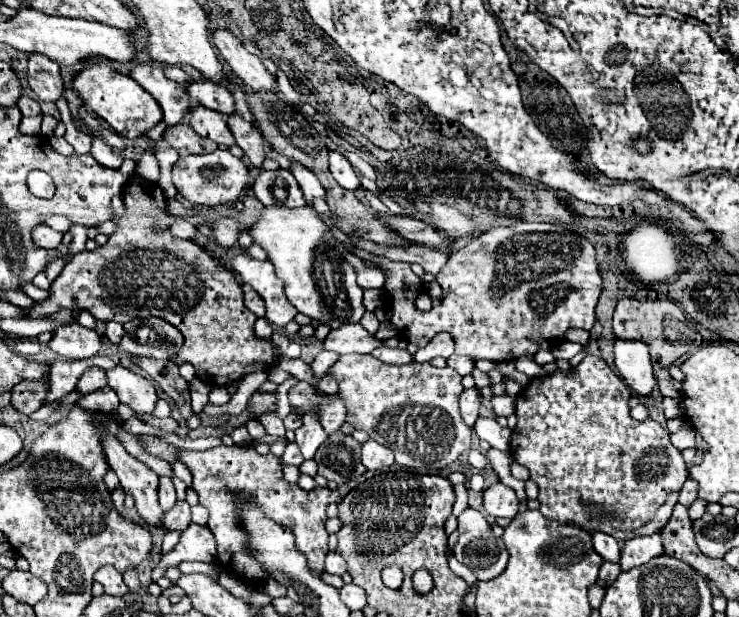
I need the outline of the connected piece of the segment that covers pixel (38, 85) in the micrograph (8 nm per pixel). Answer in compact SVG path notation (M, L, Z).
M30 54L26 80L28 80L32 92L42 102L56 102L56 100L64 98L64 82L62 82L58 64L50 62L50 58L46 58L42 54Z

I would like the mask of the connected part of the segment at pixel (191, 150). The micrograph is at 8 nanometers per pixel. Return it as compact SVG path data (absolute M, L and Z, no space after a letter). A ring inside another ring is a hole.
M182 124L182 126L174 126L174 128L166 130L164 138L170 142L170 146L174 146L178 150L180 156L210 154L210 152L218 150L216 142L210 142L210 140L202 138L200 134L196 134L190 124Z

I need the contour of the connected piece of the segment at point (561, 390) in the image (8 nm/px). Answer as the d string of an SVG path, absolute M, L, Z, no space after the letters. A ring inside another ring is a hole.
M588 354L572 372L556 372L540 378L532 378L516 398L518 424L512 432L510 454L512 458L530 470L530 478L538 484L540 512L558 522L582 526L596 532L600 518L604 518L604 534L618 540L630 540L634 536L648 536L660 532L672 516L672 508L678 502L688 468L686 462L670 442L668 430L664 430L652 418L636 422L630 416L628 400L630 390L616 376L610 366Z

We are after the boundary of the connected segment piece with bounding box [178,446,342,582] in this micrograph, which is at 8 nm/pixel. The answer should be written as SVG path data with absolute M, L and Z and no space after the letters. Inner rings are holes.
M222 446L222 448L204 450L204 452L184 450L178 454L178 458L190 468L194 476L192 488L200 496L200 504L208 508L210 512L208 528L218 542L218 552L230 550L230 570L238 578L246 582L258 582L264 578L264 570L246 552L246 534L236 522L236 502L234 502L236 494L234 492L254 494L256 502L266 512L266 516L274 518L276 522L282 522L282 526L294 532L296 546L308 558L309 568L313 571L324 571L324 561L328 554L328 532L324 528L326 506L332 502L340 502L342 496L338 490L318 488L318 490L306 492L298 486L292 486L284 480L280 460L274 454L260 456L250 446Z

